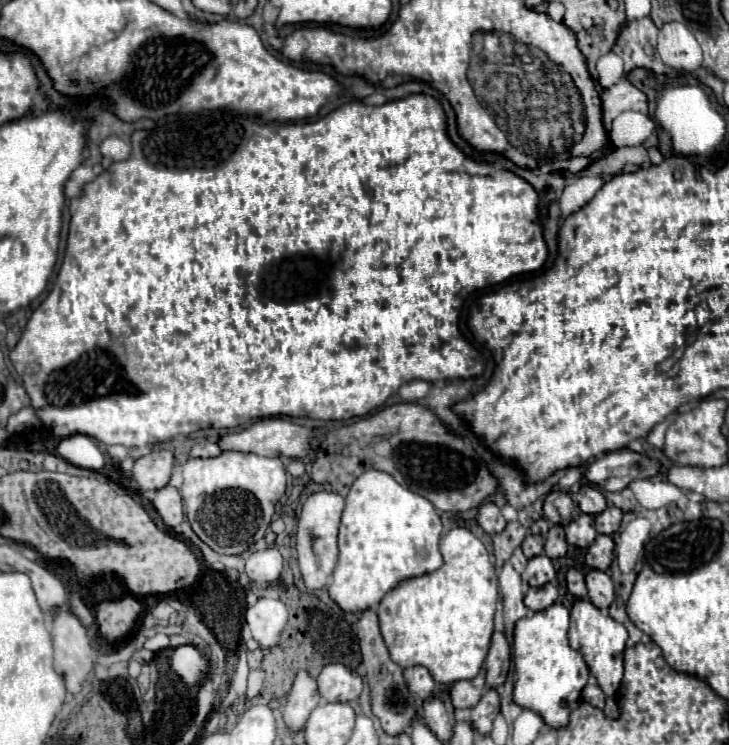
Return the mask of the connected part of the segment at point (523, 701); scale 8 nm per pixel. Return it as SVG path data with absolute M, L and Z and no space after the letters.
M556 603L552 609L544 609L544 613L520 619L514 627L514 701L524 709L540 713L554 729L568 725L568 715L578 707L580 691L590 677L582 655L568 645L568 621L570 611L562 603Z

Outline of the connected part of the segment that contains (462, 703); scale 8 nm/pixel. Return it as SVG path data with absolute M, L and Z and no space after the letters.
M484 669L472 681L456 681L450 689L450 699L454 709L468 709L474 707L480 697L484 695Z

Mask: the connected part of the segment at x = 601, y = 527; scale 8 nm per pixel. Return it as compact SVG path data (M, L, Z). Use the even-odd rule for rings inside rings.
M608 507L606 511L602 511L600 515L594 517L596 521L596 531L602 535L612 535L618 531L620 521L622 521L622 511L616 507Z

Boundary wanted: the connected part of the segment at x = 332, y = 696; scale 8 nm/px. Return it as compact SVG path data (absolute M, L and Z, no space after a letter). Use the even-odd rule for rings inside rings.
M342 663L324 665L316 681L320 695L326 701L348 703L358 699L362 693L362 677Z

